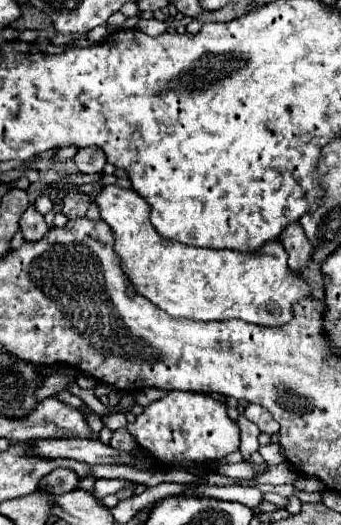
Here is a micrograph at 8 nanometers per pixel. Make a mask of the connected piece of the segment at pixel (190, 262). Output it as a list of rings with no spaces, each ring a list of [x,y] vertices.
[[[107,185],[95,197],[95,203],[101,211],[101,219],[111,227],[115,239],[115,253],[121,259],[121,269],[129,281],[133,281],[133,289],[155,303],[171,317],[189,317],[197,321],[225,321],[225,319],[243,319],[247,323],[277,327],[285,325],[293,317],[293,305],[303,297],[311,295],[311,287],[303,277],[295,277],[287,267],[287,253],[279,241],[267,243],[263,249],[255,253],[239,253],[229,249],[199,249],[181,245],[169,239],[161,239],[161,235],[153,229],[149,221],[149,205],[145,199],[137,197],[133,189],[121,189],[117,185]]]

